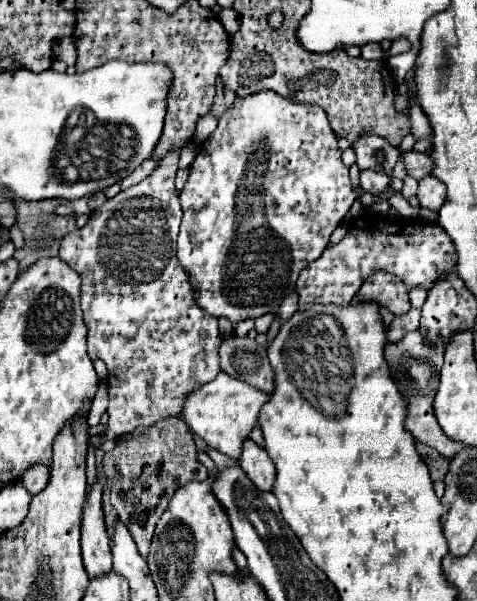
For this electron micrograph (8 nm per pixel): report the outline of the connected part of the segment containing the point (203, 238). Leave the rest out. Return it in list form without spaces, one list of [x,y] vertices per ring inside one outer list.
[[[261,90],[257,94],[251,94],[249,98],[237,98],[233,102],[233,106],[223,112],[215,132],[211,132],[211,136],[203,144],[203,150],[193,160],[193,164],[189,168],[189,180],[179,196],[181,196],[181,206],[183,206],[183,222],[181,222],[181,232],[179,232],[179,240],[177,240],[177,256],[179,256],[179,262],[183,264],[183,268],[189,272],[191,284],[195,284],[195,300],[209,314],[213,314],[217,318],[225,316],[233,324],[247,320],[247,318],[255,320],[267,312],[277,310],[281,306],[283,298],[293,292],[299,272],[323,254],[323,250],[329,244],[331,232],[339,226],[339,222],[349,212],[351,204],[357,200],[357,192],[353,190],[351,180],[349,180],[349,168],[341,162],[341,150],[337,148],[337,136],[333,134],[333,130],[327,122],[325,110],[321,110],[319,106],[311,106],[311,104],[291,102],[269,90]]]

